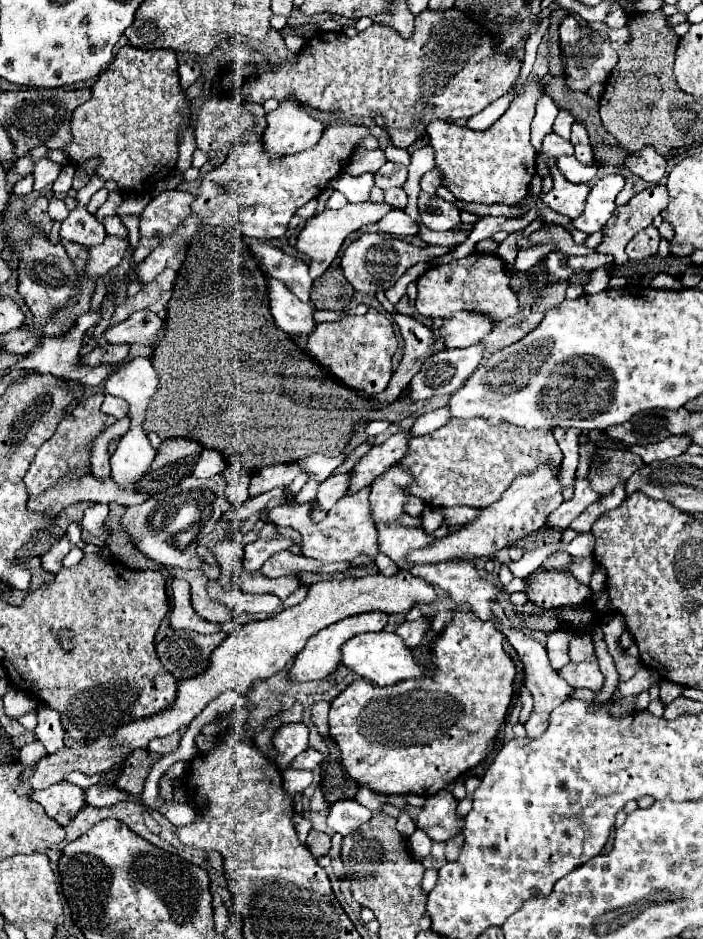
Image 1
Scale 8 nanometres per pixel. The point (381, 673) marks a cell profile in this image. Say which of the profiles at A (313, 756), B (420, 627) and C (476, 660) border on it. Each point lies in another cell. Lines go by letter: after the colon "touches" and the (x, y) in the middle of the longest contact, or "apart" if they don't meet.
A: apart
B: touches (403, 642)
C: touches (394, 683)

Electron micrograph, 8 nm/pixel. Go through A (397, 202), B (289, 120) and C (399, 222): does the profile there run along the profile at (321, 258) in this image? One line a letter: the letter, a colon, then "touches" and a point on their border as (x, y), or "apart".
A: touches (388, 204)
B: apart
C: touches (383, 217)

